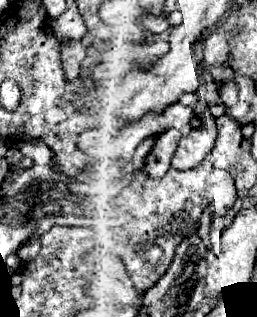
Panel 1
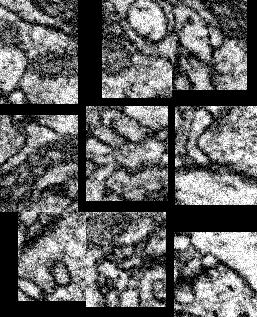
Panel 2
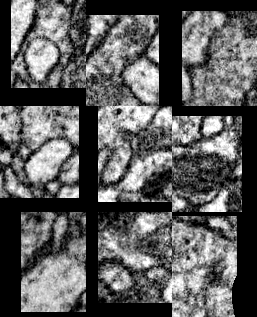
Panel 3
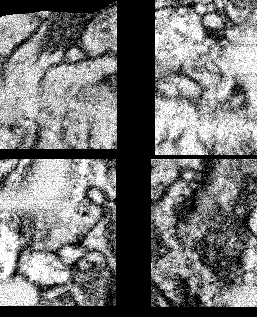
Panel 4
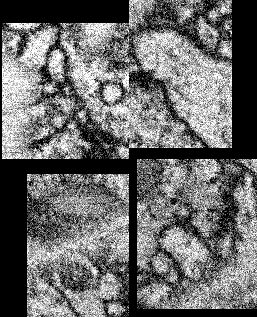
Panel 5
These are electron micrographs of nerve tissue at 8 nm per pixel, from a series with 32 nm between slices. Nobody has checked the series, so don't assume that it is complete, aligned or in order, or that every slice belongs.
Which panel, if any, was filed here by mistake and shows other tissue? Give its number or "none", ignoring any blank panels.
none

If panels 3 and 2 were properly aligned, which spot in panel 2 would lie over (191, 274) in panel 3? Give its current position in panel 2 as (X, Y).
(80, 263)

